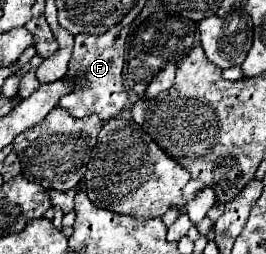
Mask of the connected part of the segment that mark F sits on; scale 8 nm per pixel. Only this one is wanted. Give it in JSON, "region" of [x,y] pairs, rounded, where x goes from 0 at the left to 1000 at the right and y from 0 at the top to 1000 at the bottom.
{"region":[[[455,94],[425,102],[410,126],[380,142],[282,142],[274,228],[259,244],[259,307],[297,307],[297,346],[229,386],[222,417],[259,433],[274,457],[342,457],[365,449],[387,472],[417,472],[440,457],[477,409],[477,362],[462,339],[462,244],[470,244],[474,154],[489,106]]]}

